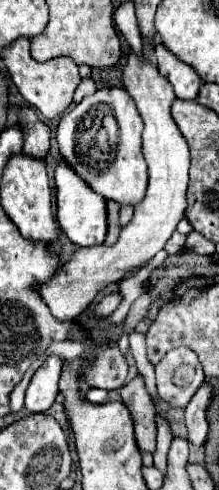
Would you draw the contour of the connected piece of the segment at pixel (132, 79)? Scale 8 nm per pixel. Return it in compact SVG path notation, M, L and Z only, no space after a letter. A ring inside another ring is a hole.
M131 47L123 65L123 85L137 103L141 119L145 123L143 129L143 155L149 167L149 185L143 201L135 205L133 219L121 229L119 241L113 247L97 245L97 247L81 247L73 253L73 259L67 261L59 275L43 285L35 285L39 295L49 305L51 313L57 319L75 319L87 309L95 295L107 287L109 283L125 279L131 271L143 267L157 251L161 251L167 239L173 235L177 223L183 219L185 211L185 191L187 191L187 173L189 173L189 149L185 137L179 133L173 117L171 103L175 93L171 83L159 73L159 69L147 59L139 57Z

